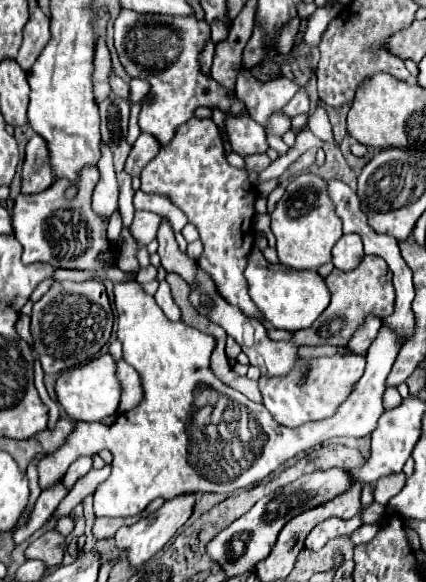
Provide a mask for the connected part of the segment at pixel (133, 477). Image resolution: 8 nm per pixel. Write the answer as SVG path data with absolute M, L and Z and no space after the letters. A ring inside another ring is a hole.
M134 280L114 284L114 306L118 312L118 340L124 346L124 360L130 362L144 384L144 400L132 408L130 412L124 412L116 418L116 422L108 428L100 428L98 422L86 424L76 422L74 432L66 438L66 444L58 448L58 452L46 456L38 464L40 474L40 488L48 488L60 476L64 474L64 466L74 462L78 458L78 452L90 452L90 450L102 450L108 448L114 456L112 460L112 474L98 486L94 492L94 514L98 518L102 516L136 516L142 512L152 500L164 498L172 500L180 494L202 494L202 492L234 492L236 488L246 488L250 484L260 482L268 474L272 474L278 466L282 466L286 460L294 458L296 454L314 448L316 444L322 444L328 438L334 436L350 436L350 438L364 438L370 436L376 428L376 422L380 414L384 412L382 396L386 390L386 376L390 374L390 368L398 356L398 350L402 346L400 336L390 330L382 322L378 336L370 344L366 352L366 370L362 380L358 380L354 392L338 406L338 412L330 420L320 420L314 424L302 424L302 428L282 428L270 412L264 408L264 404L256 404L248 400L242 392L222 384L214 372L210 370L210 354L214 350L214 338L202 334L200 330L180 322L170 322L160 306L156 304L154 296L148 296L142 286ZM204 428L214 428L216 440L204 440Z

